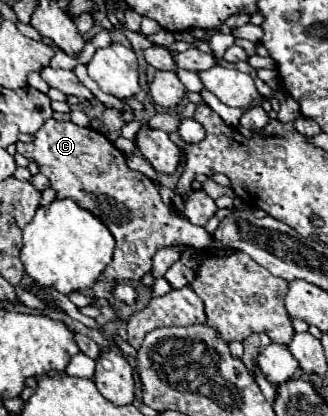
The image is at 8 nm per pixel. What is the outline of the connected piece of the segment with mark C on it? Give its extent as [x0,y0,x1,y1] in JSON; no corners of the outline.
[17,118,211,282]

